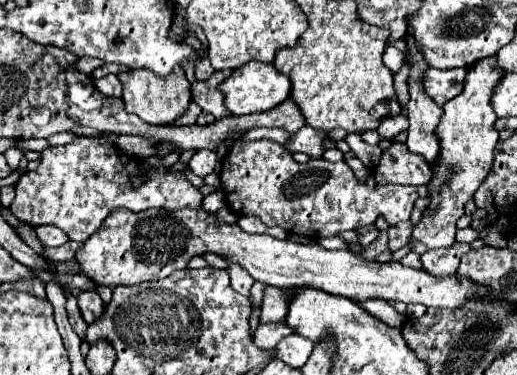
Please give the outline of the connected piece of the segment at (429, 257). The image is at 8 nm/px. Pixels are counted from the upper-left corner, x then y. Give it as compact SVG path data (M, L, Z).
M451 244L449 248L441 248L441 250L427 250L425 254L419 256L421 266L429 272L429 274L453 274L459 268L459 260L463 254L467 254L471 246L469 244Z

